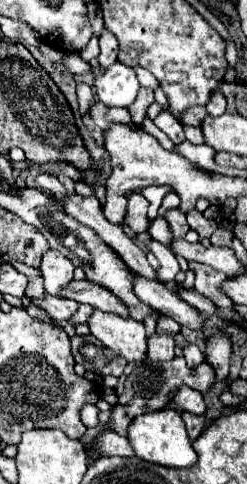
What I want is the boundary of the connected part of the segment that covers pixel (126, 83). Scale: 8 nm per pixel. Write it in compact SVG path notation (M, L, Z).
M115 60L105 70L105 74L95 80L95 92L105 106L129 108L135 102L139 90L141 84L137 80L135 70L119 60Z

